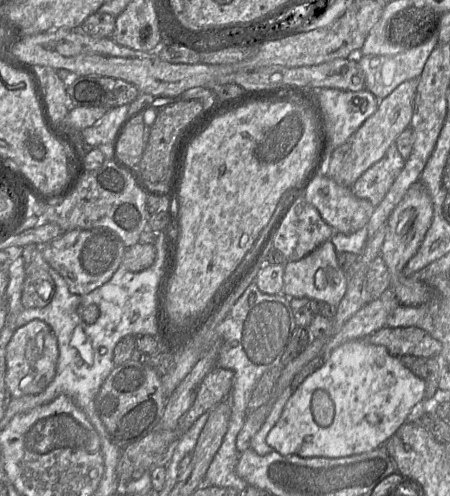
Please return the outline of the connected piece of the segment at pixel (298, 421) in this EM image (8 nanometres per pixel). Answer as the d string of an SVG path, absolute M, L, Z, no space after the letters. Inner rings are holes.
M365 339L348 341L332 350L322 367L309 375L298 388L294 390L286 402L282 414L267 435L267 444L283 456L295 455L301 458L342 458L362 454L384 446L386 441L406 422L412 408L424 399L425 380L420 379L401 363L400 358L389 353L386 347L374 345Z

